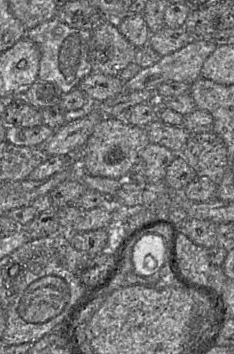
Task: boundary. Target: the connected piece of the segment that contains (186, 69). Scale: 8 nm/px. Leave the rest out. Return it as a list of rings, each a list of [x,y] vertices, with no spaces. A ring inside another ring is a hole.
[[[192,40],[183,48],[161,57],[154,65],[140,69],[130,80],[124,82],[125,91],[155,90],[165,82],[182,82],[191,85],[201,77],[201,69],[206,59],[215,51],[217,45],[204,40]]]

